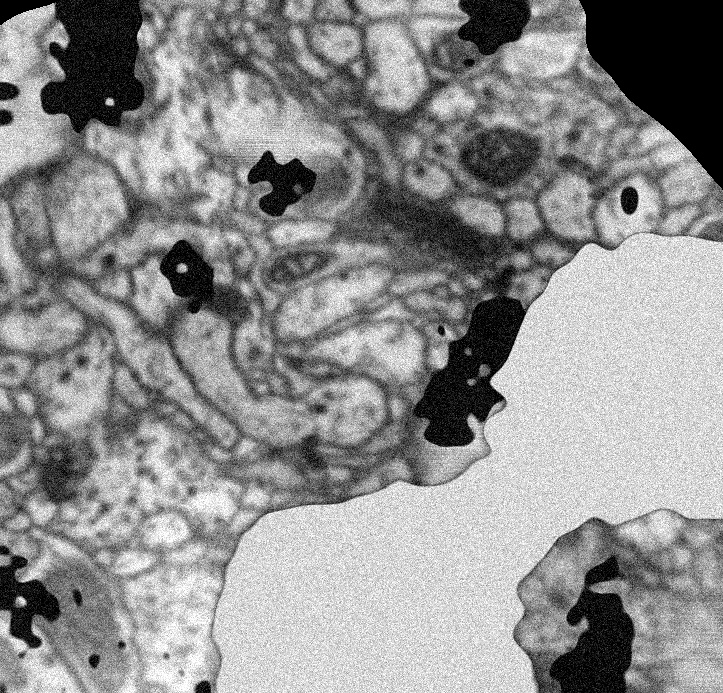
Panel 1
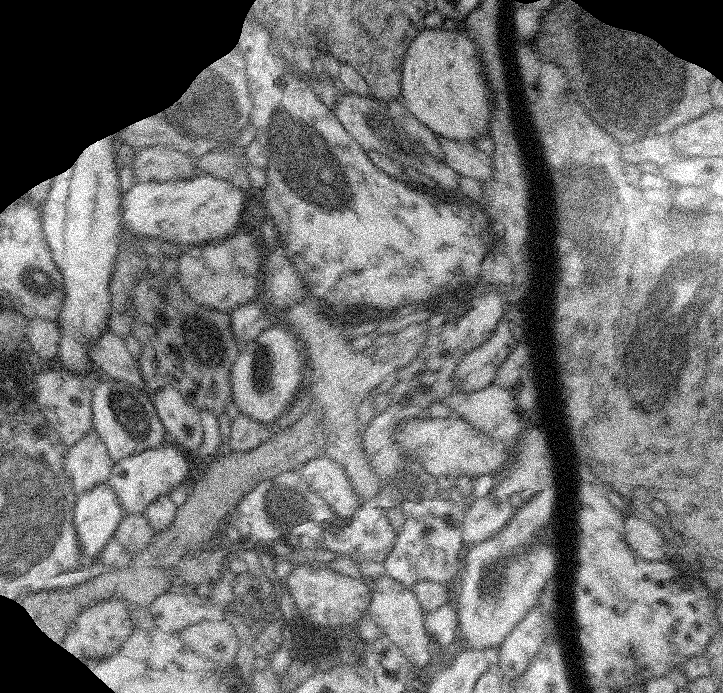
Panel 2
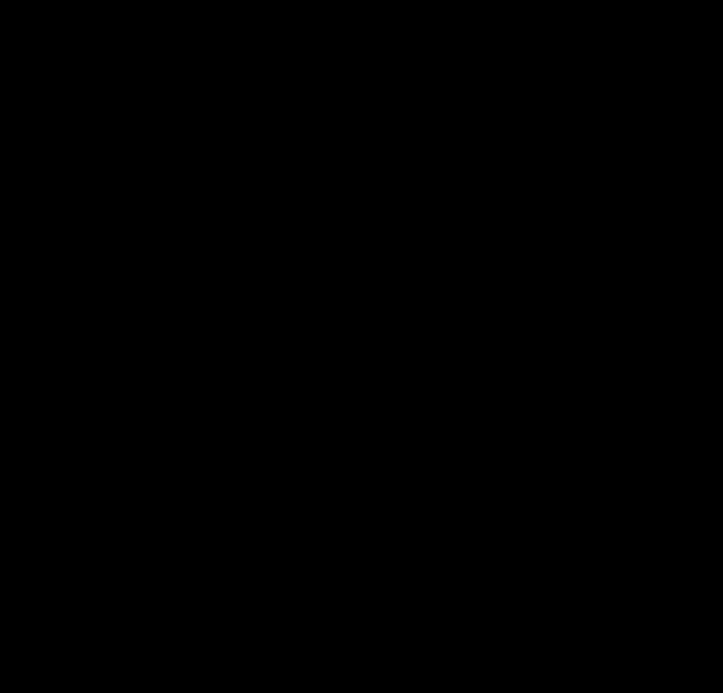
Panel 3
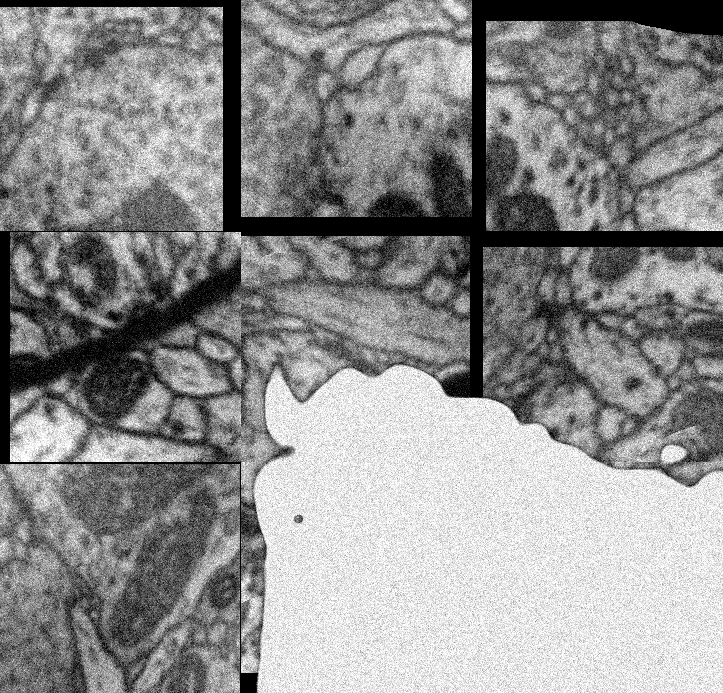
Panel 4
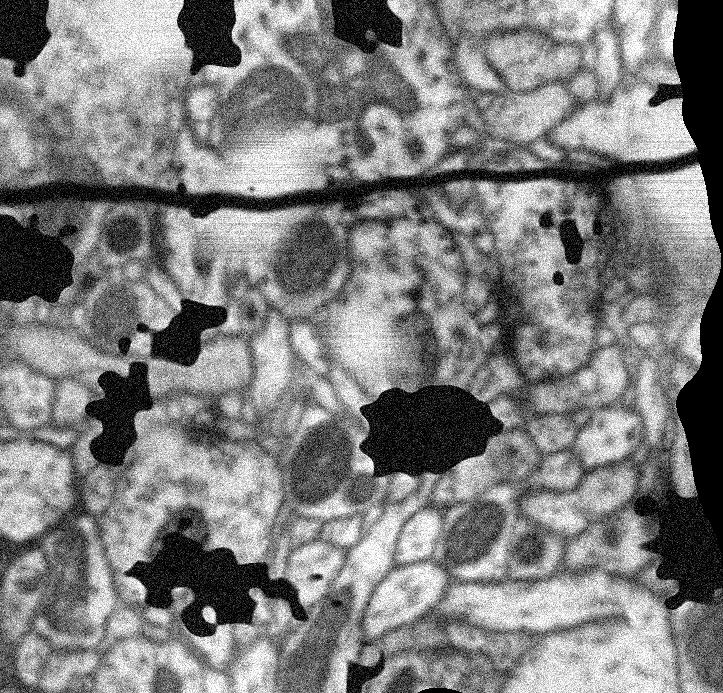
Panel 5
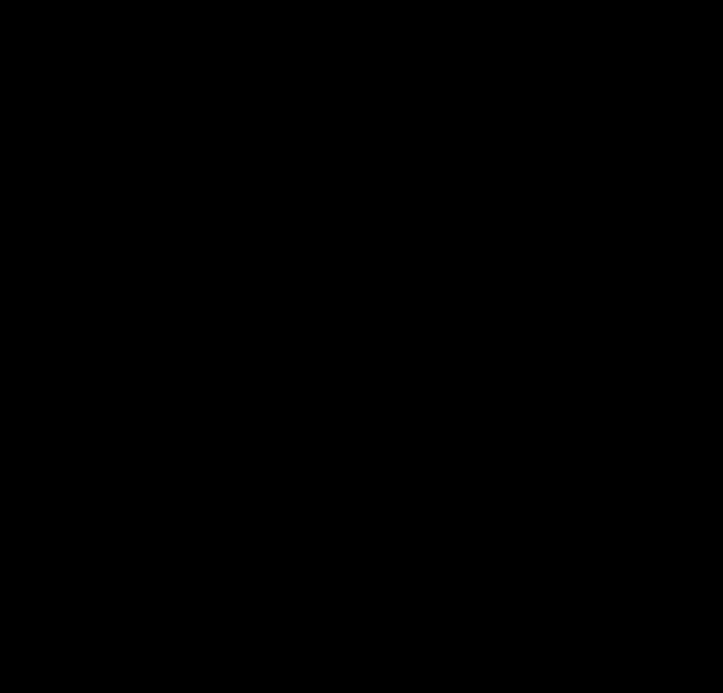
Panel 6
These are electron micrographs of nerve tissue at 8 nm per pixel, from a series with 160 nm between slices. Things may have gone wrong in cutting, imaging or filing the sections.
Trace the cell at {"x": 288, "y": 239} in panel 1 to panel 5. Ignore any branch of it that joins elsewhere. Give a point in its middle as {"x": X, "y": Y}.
{"x": 346, "y": 389}

